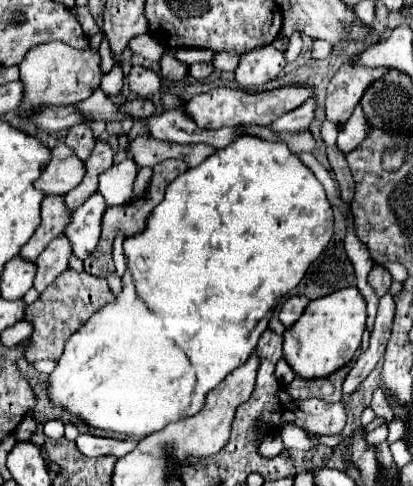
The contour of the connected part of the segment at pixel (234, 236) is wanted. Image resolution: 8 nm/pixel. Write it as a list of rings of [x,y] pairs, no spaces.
[[[241,136],[233,144],[229,144],[223,150],[217,150],[211,154],[203,164],[189,168],[185,174],[179,174],[173,184],[167,186],[165,198],[157,208],[153,208],[147,226],[143,232],[127,236],[123,242],[125,258],[129,260],[127,272],[123,276],[123,290],[115,298],[113,304],[107,304],[101,308],[101,312],[93,314],[83,328],[79,328],[77,334],[73,334],[67,344],[63,356],[57,360],[57,368],[49,374],[49,398],[57,406],[63,406],[71,414],[85,420],[89,426],[113,430],[127,436],[147,436],[161,428],[165,428],[169,422],[181,420],[185,416],[193,416],[201,410],[205,396],[209,390],[213,390],[221,380],[245,364],[249,356],[255,352],[257,340],[263,334],[263,330],[269,326],[269,318],[273,308],[279,304],[279,300],[291,292],[299,280],[305,276],[307,268],[313,260],[319,258],[319,254],[325,250],[333,236],[333,210],[325,196],[323,184],[315,178],[315,174],[295,156],[289,152],[289,148],[283,142],[267,142],[257,136]]]

